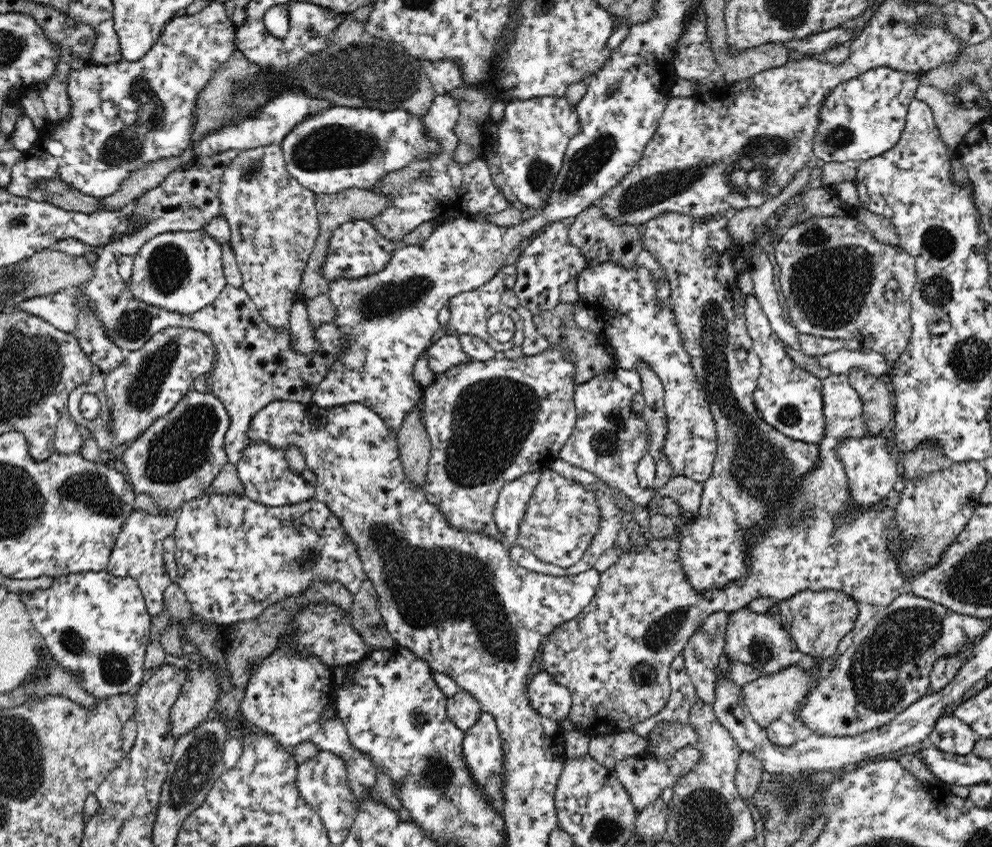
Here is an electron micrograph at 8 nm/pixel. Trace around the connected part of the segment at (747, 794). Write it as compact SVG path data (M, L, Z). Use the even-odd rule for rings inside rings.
M741 750L735 776L735 785L739 796L744 800L754 797L759 790L763 776L763 763L757 760L754 752Z

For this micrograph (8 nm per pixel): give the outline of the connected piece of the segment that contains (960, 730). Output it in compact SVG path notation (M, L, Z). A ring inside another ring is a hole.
M944 713L936 722L926 742L930 746L939 748L942 752L962 756L972 752L976 734L953 713Z

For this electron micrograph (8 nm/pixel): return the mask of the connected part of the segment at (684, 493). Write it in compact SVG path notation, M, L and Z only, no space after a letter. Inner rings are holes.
M674 476L660 487L660 496L668 496L676 501L688 518L697 516L703 483L696 482L688 476Z

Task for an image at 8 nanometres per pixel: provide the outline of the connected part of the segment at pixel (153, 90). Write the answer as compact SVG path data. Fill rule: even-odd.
M210 1L210 3L202 9L202 11L194 14L188 15L181 13L174 16L170 21L167 21L163 27L158 40L148 49L148 52L144 56L140 57L140 60L127 61L120 60L120 62L112 64L102 64L102 65L88 65L87 67L82 67L81 69L72 71L68 79L66 80L66 91L70 100L72 101L71 117L61 125L58 125L50 135L52 126L47 123L42 132L39 133L38 139L30 150L23 151L20 162L17 162L11 170L11 181L8 185L2 187L8 193L13 196L18 196L19 198L33 198L39 197L40 191L38 188L42 188L40 181L50 181L58 180L64 181L65 184L69 185L71 190L76 190L77 192L82 192L84 195L89 195L98 199L108 198L108 196L114 196L116 192L120 192L120 188L124 186L124 182L132 176L132 172L138 169L143 169L148 163L153 163L154 161L160 159L171 159L172 157L179 157L187 148L190 146L192 141L192 135L195 130L195 108L196 100L199 98L200 92L206 86L206 83L214 76L215 70L223 63L226 62L235 51L234 44L234 25L228 13L225 11L225 6L223 2ZM108 100L108 102L114 102L118 106L118 112L116 116L104 116L102 112L102 101Z

